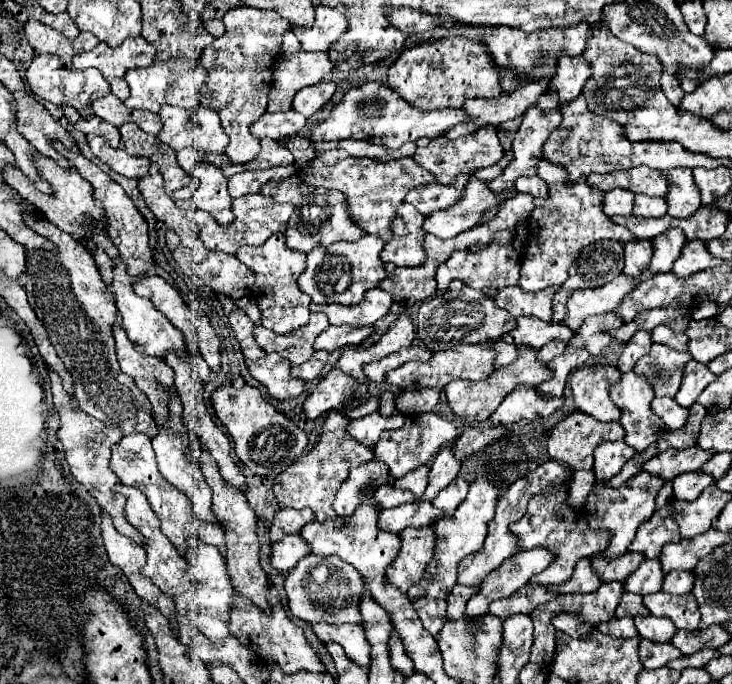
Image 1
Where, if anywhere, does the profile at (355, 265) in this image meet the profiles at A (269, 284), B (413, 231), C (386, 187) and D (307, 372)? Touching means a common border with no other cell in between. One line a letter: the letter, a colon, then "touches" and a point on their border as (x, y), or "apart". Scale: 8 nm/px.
A: touches (298, 283)
B: touches (383, 260)
C: touches (377, 235)
D: apart

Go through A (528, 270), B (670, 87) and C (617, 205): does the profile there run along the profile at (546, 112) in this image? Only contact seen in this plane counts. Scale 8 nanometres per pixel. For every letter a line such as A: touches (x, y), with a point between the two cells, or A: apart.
A: touches (538, 167)
B: apart
C: apart

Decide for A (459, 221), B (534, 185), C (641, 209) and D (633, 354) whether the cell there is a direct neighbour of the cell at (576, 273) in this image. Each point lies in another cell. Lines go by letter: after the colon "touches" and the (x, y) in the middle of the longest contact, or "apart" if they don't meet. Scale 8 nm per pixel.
A: apart
B: apart
C: apart
D: apart

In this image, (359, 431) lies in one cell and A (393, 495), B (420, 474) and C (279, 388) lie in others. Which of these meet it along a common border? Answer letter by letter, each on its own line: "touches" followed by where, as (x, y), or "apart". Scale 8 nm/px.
A: apart
B: apart
C: apart

